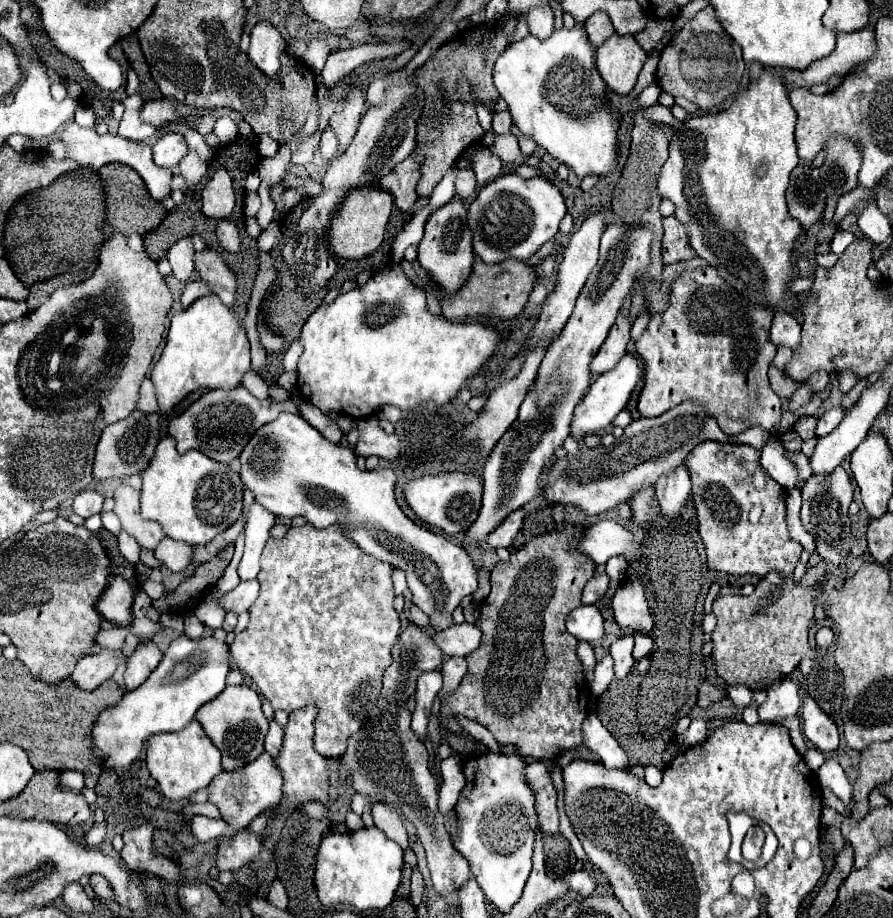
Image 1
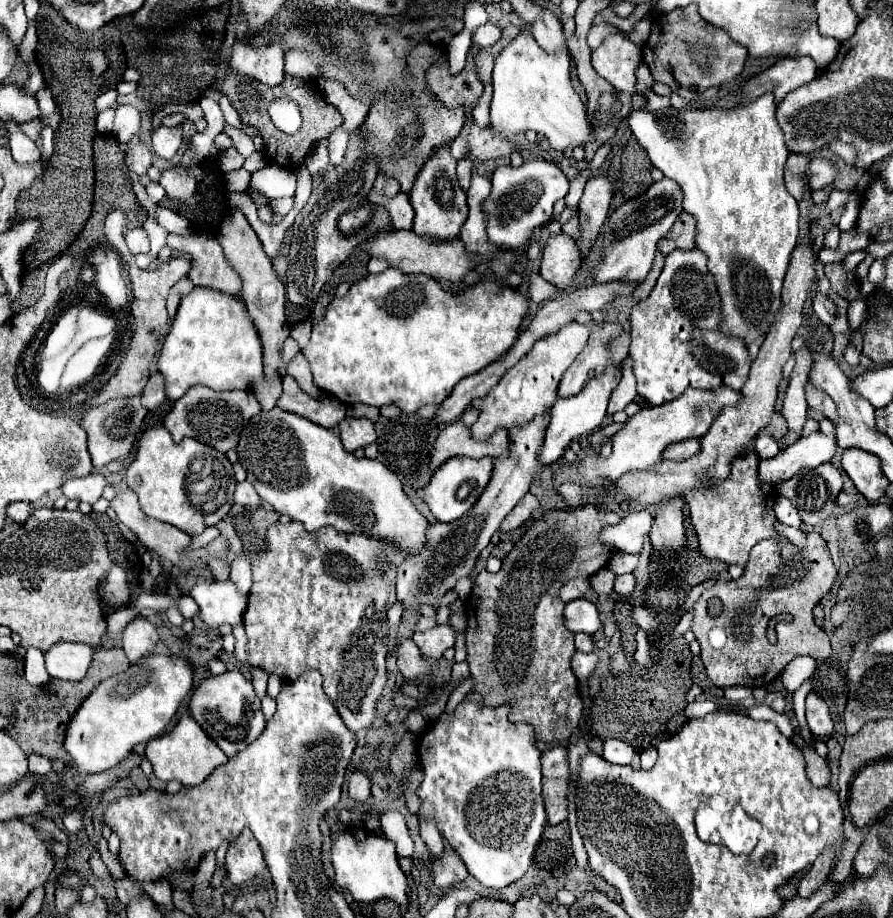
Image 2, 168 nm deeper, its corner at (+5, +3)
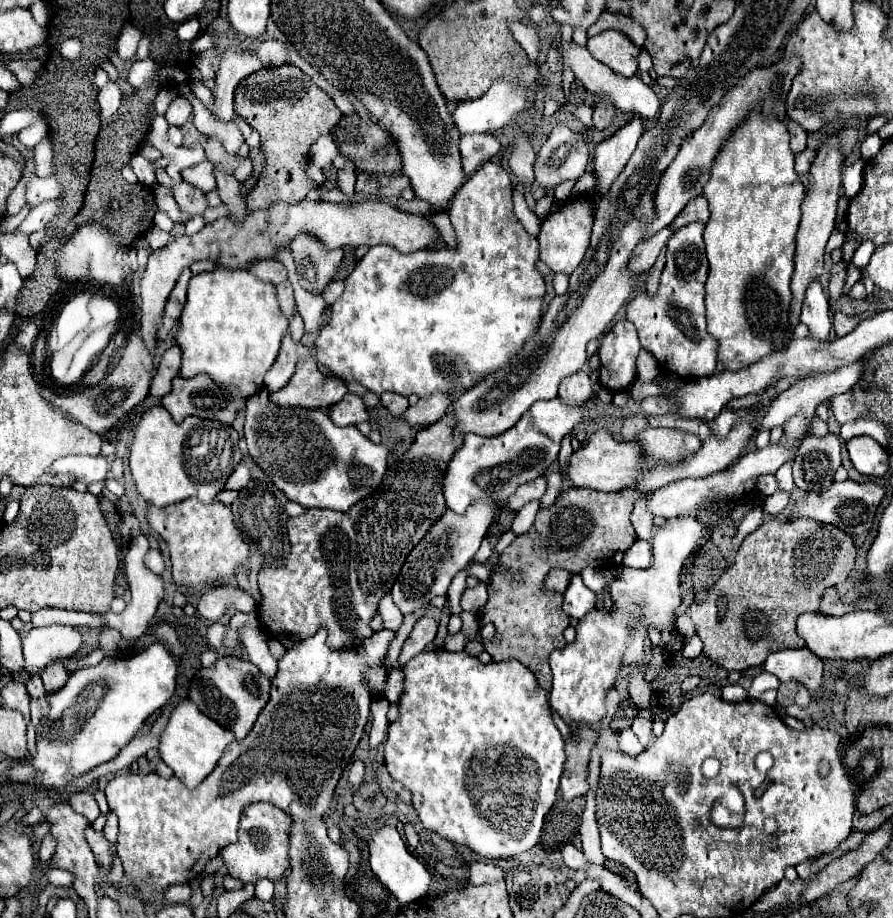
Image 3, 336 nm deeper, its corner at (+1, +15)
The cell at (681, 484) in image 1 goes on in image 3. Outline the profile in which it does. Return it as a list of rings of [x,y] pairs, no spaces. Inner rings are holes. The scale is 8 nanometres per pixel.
[[[673,517],[657,527],[653,537],[653,565],[651,569],[621,569],[621,577],[609,587],[613,609],[593,609],[577,625],[577,641],[563,651],[553,651],[549,657],[553,673],[551,707],[559,717],[575,725],[599,723],[605,715],[605,693],[613,687],[625,669],[649,657],[651,643],[647,629],[653,626],[662,635],[670,636],[675,609],[681,603],[681,569],[697,541],[709,531],[693,517]]]

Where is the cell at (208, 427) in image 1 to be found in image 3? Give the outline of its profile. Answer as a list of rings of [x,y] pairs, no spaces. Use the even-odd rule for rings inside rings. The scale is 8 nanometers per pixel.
[[[197,375],[195,379],[175,377],[173,391],[167,397],[163,397],[161,403],[171,413],[175,423],[183,421],[187,415],[195,415],[195,417],[201,417],[201,419],[211,419],[211,421],[221,421],[221,423],[231,425],[235,421],[237,413],[245,407],[245,397],[241,397],[231,387],[217,385],[209,375]]]

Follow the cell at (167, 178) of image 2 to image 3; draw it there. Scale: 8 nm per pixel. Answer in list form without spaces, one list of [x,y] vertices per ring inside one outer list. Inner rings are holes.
[[[157,169],[157,181],[165,187],[169,187],[173,191],[173,197],[177,201],[177,205],[181,207],[183,213],[187,215],[201,215],[205,209],[207,209],[207,201],[205,201],[205,193],[201,189],[197,189],[195,185],[187,183],[187,181],[181,181],[181,183],[175,183],[165,169]]]

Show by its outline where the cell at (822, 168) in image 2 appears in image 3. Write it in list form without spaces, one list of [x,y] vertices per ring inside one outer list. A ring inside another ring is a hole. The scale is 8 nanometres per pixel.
[[[805,149],[803,153],[795,155],[795,171],[797,171],[799,175],[807,173],[809,167],[811,167],[811,163],[815,161],[815,157],[817,157],[817,151],[815,151],[815,149]]]

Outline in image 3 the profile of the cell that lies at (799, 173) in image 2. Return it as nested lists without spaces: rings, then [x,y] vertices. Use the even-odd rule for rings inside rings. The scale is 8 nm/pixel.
[[[789,121],[789,133],[791,133],[791,151],[801,153],[805,149],[807,133],[803,129],[799,129],[799,125],[795,125],[793,121]]]

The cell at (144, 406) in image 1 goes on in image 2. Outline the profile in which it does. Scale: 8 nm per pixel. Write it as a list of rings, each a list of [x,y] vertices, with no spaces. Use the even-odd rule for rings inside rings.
[[[153,373],[145,385],[145,391],[141,395],[141,403],[145,409],[153,411],[157,409],[163,401],[167,399],[165,395],[165,387],[163,387],[163,375],[161,373]]]

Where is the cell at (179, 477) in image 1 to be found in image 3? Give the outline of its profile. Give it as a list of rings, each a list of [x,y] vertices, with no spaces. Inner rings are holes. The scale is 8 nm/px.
[[[151,407],[143,413],[135,429],[129,455],[129,467],[137,491],[155,507],[181,503],[187,497],[197,497],[201,503],[211,503],[225,489],[227,479],[243,457],[237,443],[239,435],[231,425],[217,421],[211,423],[199,417],[185,417],[183,423],[177,425],[167,409]]]

